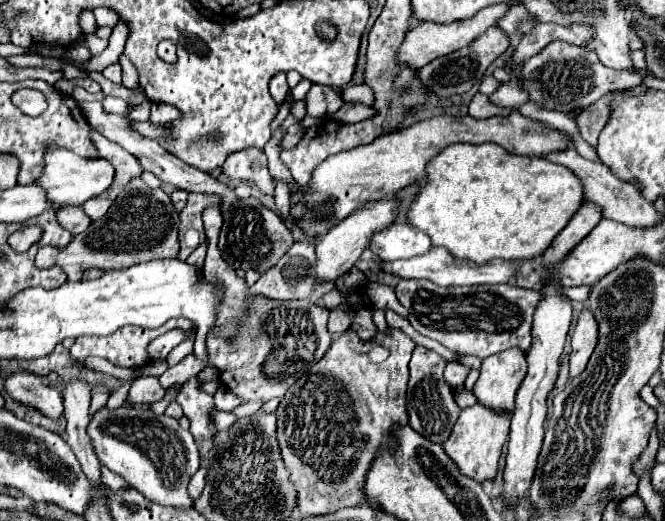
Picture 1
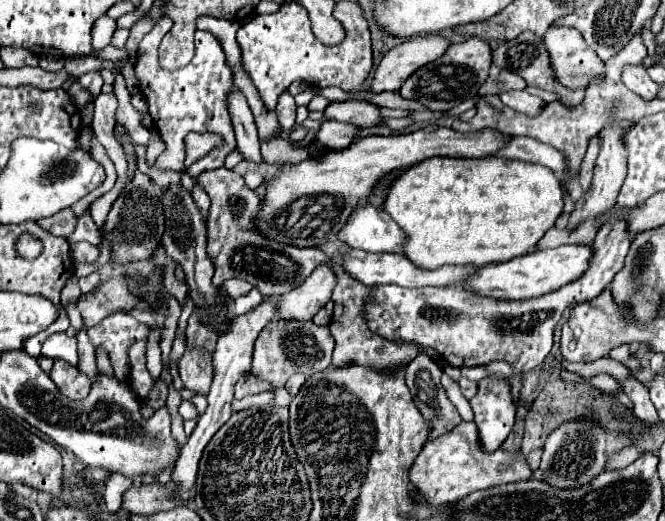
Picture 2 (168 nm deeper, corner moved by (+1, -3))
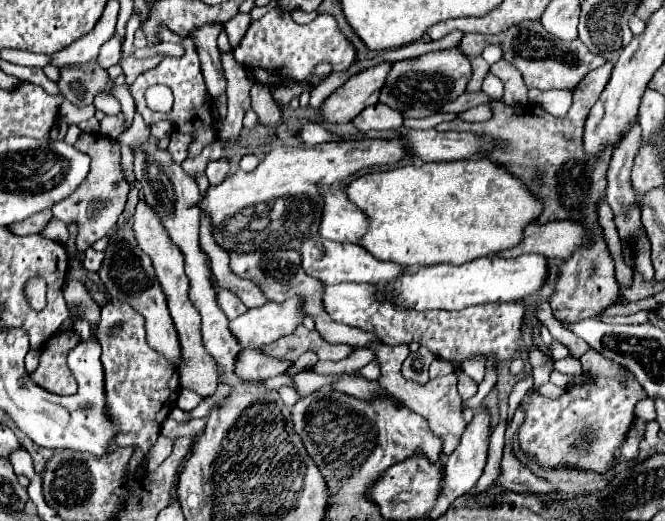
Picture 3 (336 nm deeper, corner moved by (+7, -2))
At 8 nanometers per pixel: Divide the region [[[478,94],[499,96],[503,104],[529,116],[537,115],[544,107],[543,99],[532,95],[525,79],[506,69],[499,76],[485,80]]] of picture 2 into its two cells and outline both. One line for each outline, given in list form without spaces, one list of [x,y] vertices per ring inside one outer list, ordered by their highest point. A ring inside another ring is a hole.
[[[506,69],[501,70],[499,76],[489,77],[483,83],[478,92],[479,95],[496,95],[499,96],[507,90],[526,90],[529,89],[525,79],[516,73],[510,73]]]
[[[529,89],[526,90],[507,90],[499,95],[500,101],[515,108],[515,110],[535,116],[543,110],[543,99],[532,95]]]

